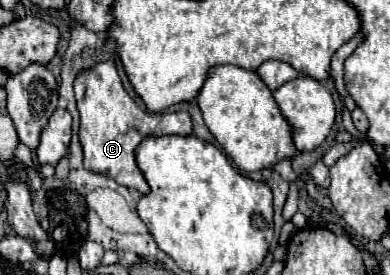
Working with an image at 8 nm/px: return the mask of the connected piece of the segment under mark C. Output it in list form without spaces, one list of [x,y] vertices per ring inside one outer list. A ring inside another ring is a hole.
[[[114,61],[98,63],[78,75],[74,83],[78,111],[80,111],[80,143],[84,149],[84,167],[92,173],[106,175],[118,185],[124,185],[142,195],[148,193],[148,183],[136,165],[136,147],[146,137],[162,135],[190,135],[192,121],[188,111],[178,113],[148,113],[140,109],[124,91]]]

